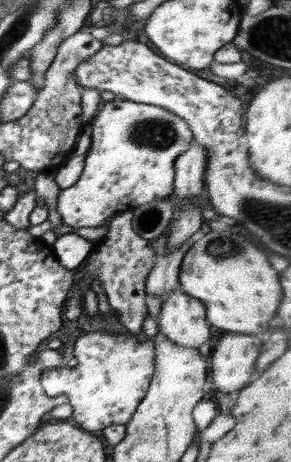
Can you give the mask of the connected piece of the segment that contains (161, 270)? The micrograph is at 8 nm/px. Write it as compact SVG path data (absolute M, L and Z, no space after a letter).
M203 229L197 230L188 240L185 240L179 249L169 250L162 257L159 256L149 272L146 294L158 296L162 301L178 287L178 277L181 262L187 251L197 240L205 235Z

